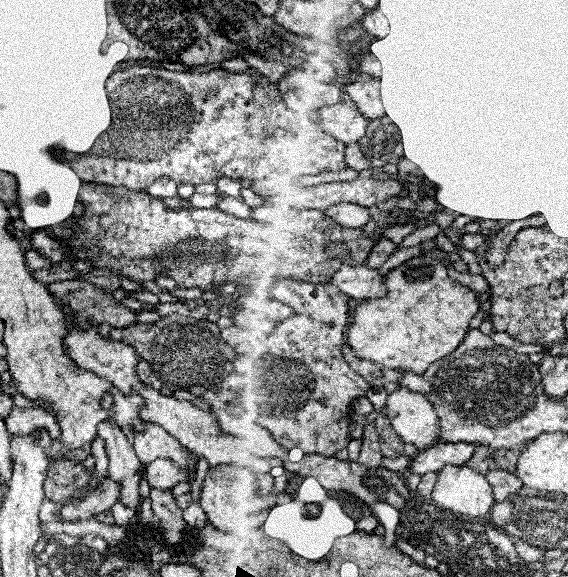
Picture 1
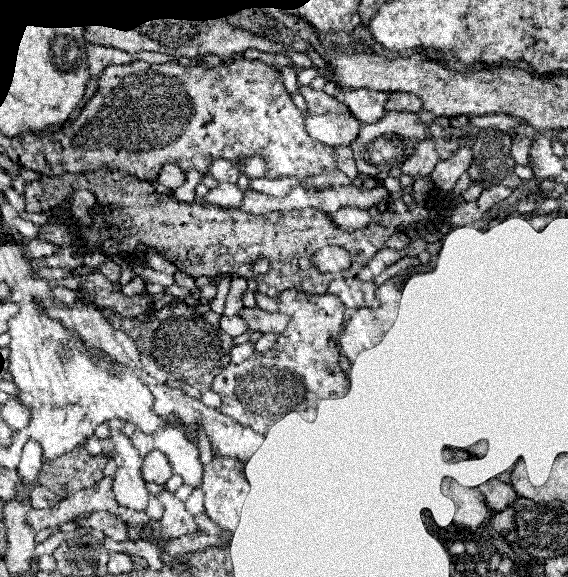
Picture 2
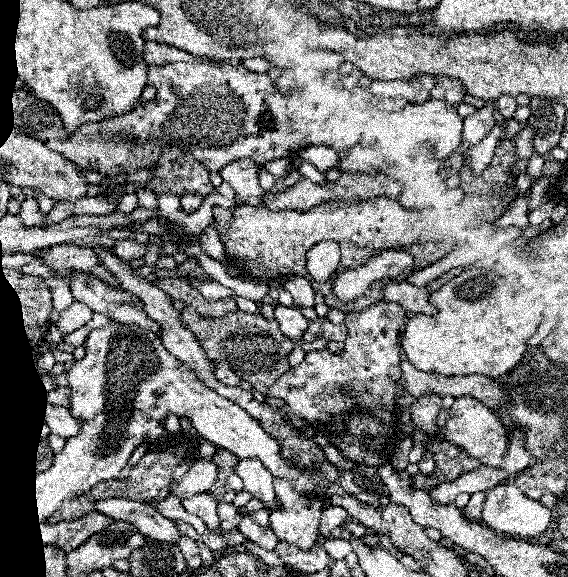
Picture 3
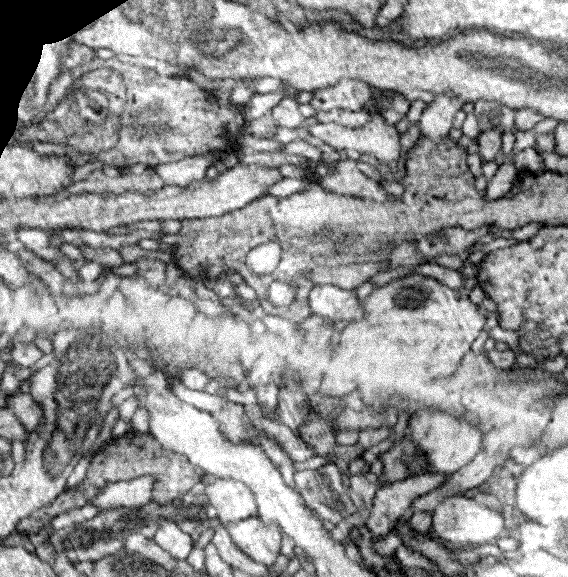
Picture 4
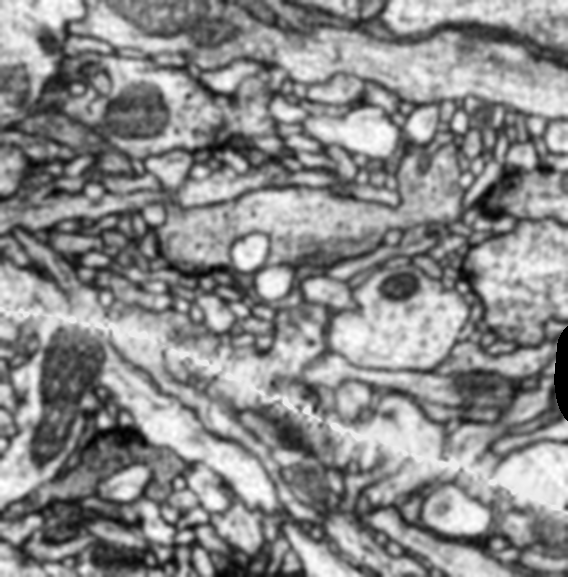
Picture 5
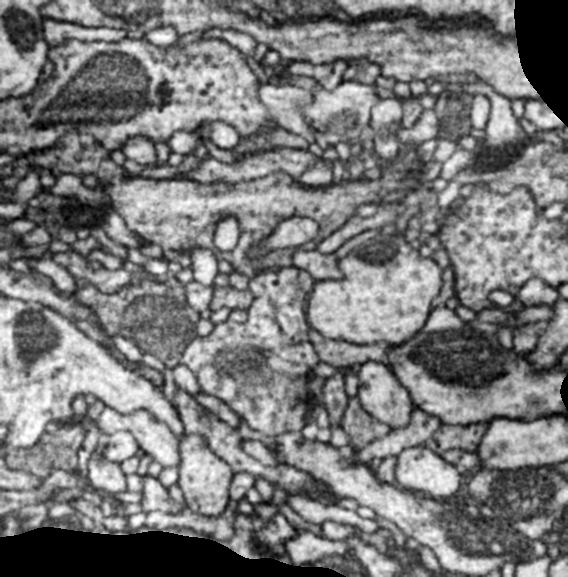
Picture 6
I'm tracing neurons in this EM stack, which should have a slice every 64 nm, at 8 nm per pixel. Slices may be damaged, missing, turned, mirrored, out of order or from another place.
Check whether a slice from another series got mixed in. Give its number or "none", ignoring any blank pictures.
none

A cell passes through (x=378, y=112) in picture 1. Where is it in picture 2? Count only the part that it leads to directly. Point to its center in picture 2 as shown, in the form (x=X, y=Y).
(x=368, y=106)

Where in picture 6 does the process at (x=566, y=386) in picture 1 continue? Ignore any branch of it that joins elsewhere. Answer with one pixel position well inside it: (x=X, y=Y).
(x=526, y=337)

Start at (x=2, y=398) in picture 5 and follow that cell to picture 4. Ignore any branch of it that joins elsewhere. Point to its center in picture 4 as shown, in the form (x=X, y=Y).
(x=29, y=412)

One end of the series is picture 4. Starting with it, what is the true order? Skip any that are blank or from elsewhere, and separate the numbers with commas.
4, 5, 3, 6, 2, 1

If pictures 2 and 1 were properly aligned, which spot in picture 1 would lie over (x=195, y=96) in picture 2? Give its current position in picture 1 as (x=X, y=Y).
(x=193, y=104)

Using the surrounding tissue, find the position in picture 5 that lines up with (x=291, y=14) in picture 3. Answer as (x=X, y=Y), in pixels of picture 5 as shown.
(x=235, y=19)

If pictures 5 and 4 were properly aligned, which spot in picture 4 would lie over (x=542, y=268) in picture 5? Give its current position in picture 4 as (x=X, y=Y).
(x=555, y=275)

